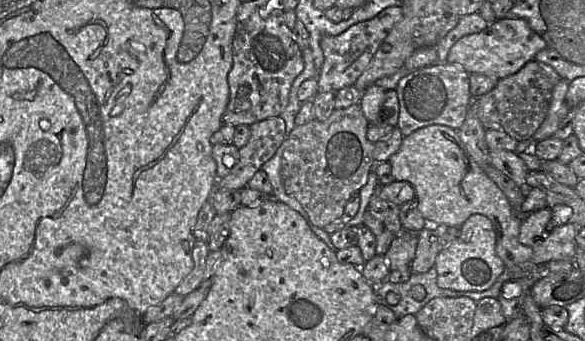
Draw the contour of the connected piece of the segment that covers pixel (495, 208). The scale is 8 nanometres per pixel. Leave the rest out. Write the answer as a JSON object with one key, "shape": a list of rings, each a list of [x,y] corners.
{"shape":[[[430,125],[420,128],[403,138],[399,150],[390,157],[391,173],[395,181],[407,181],[415,189],[415,199],[418,208],[427,221],[427,225],[447,225],[460,227],[471,215],[482,214],[487,216],[496,231],[496,253],[502,259],[507,268],[514,274],[525,274],[534,282],[545,276],[545,266],[533,261],[533,251],[519,241],[521,219],[509,203],[505,194],[487,176],[472,158],[459,132],[446,125]]]}

